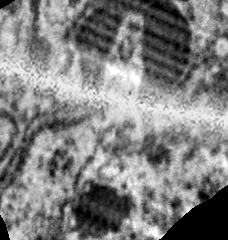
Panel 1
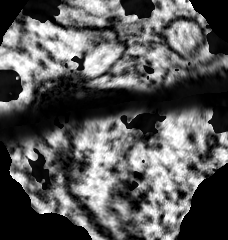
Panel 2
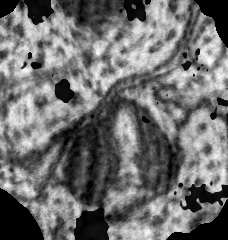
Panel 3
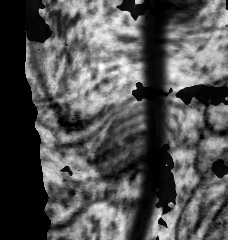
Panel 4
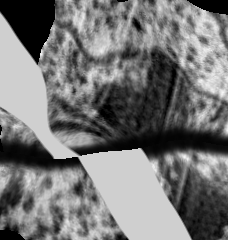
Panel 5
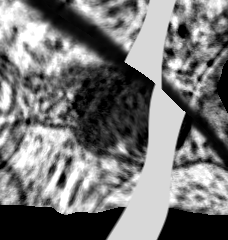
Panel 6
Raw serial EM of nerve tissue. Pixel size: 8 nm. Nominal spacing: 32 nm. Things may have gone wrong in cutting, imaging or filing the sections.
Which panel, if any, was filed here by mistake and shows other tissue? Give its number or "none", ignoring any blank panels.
none

